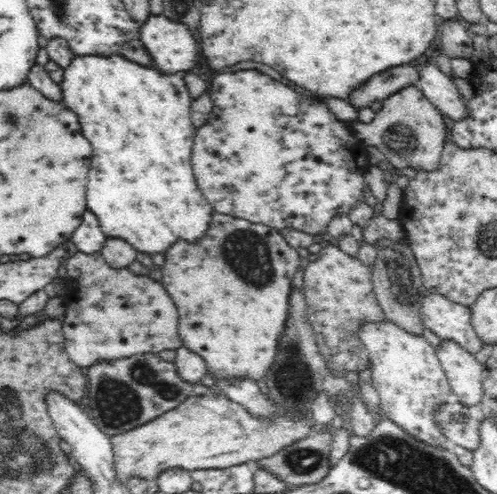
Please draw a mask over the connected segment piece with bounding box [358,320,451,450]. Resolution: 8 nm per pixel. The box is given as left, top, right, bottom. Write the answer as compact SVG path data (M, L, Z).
M388 320L363 323L358 336L370 360L372 384L380 397L381 413L416 440L448 450L450 440L434 421L434 412L447 400L451 386L435 348L422 335L406 332Z

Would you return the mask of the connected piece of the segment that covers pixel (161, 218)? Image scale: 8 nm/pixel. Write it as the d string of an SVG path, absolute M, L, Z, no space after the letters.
M75 55L70 64L64 68L64 74L62 78L61 91L63 96L63 104L70 109L80 120L80 128L82 128L82 134L86 136L86 140L92 142L92 148L94 148L94 156L92 156L92 164L90 164L90 174L88 174L88 190L86 190L87 196L87 210L94 213L102 233L110 238L118 238L128 242L137 252L146 253L148 255L163 254L180 240L200 240L202 236L206 235L208 226L212 221L213 208L206 201L206 198L202 195L202 192L198 189L196 183L195 174L191 165L191 154L194 142L194 137L197 128L192 124L190 119L190 104L194 99L185 83L185 74L187 72L174 72L164 73L160 72L157 68L152 66L146 67L139 63L135 63L126 59L122 55L112 56L78 56Z

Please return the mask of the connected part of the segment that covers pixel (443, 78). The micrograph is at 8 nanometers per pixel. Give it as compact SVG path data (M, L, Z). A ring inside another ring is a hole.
M426 63L418 65L420 78L416 86L426 95L426 98L444 115L452 120L466 118L468 107L451 77L447 77L437 65Z

